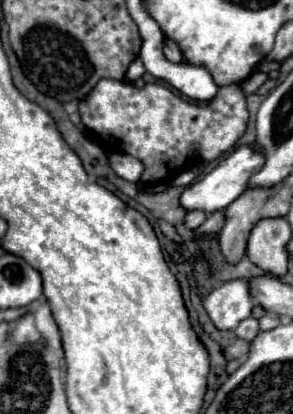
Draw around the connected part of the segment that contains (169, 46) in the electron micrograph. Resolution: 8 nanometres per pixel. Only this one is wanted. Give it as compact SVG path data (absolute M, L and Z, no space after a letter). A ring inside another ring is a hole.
M164 39L164 57L170 61L170 63L180 63L182 61L182 53L180 53L180 47L172 41L172 39Z

